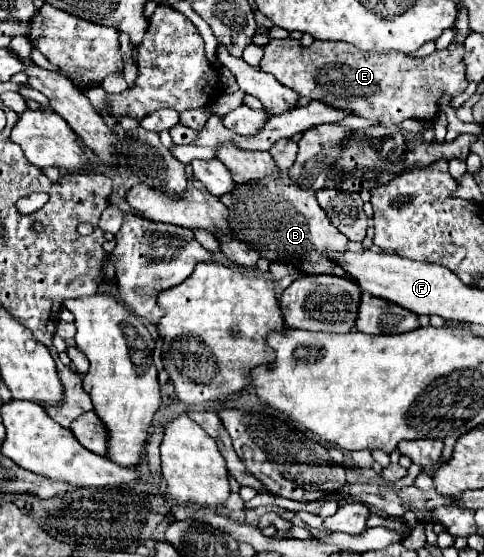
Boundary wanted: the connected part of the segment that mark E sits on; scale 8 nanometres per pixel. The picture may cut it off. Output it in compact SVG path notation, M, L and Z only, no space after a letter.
M272 39L264 47L264 57L260 61L260 71L272 73L282 85L294 89L302 97L318 99L324 103L330 103L332 107L354 107L360 117L374 119L384 127L400 125L404 119L420 119L430 121L440 111L440 97L442 93L448 93L452 97L460 95L468 83L466 83L466 67L462 63L464 47L452 43L444 51L434 51L428 57L416 59L404 53L366 53L360 51L348 43L342 41L314 41L310 47L302 47L294 39Z

